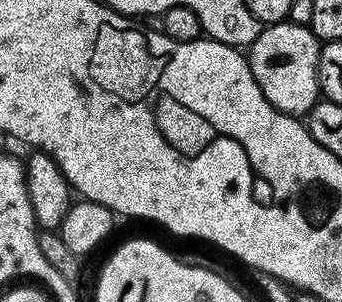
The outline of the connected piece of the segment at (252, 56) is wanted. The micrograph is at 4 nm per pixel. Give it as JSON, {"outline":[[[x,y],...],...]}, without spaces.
{"outline":[[[284,21],[266,24],[246,52],[245,58],[261,93],[265,93],[268,101],[286,115],[306,116],[313,105],[320,102],[320,46],[321,40],[311,32],[310,26]]]}

